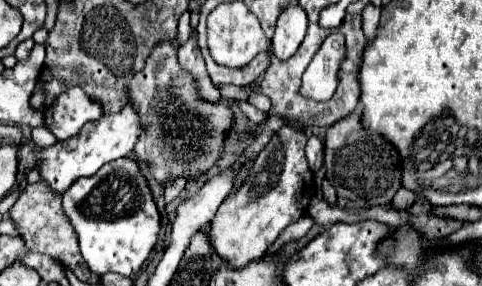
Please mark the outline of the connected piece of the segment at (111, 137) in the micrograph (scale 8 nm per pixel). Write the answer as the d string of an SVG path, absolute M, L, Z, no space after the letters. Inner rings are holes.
M127 104L117 114L103 114L95 122L87 122L77 136L45 148L37 156L37 162L41 162L41 178L49 180L49 186L55 192L63 194L73 180L81 176L93 176L103 164L131 154L139 136L143 134L143 128L145 126L141 124L141 116L137 110L133 110L133 104Z

